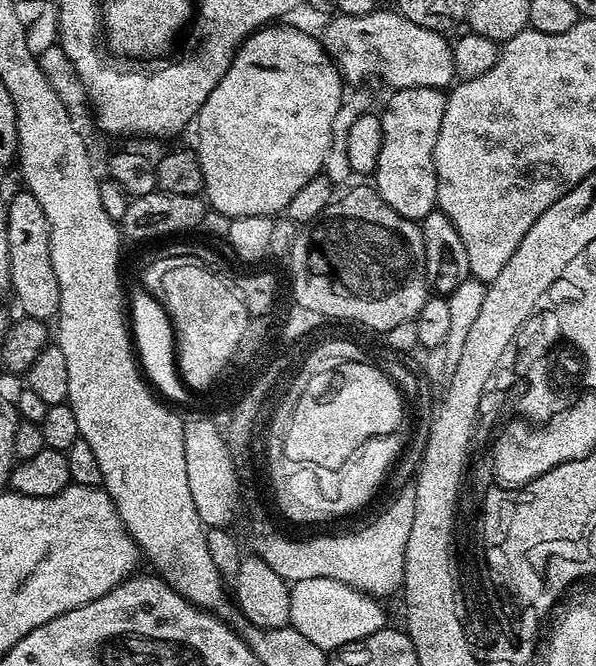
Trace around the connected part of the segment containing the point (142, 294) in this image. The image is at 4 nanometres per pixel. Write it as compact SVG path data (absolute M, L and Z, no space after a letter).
M147 289L136 290L133 294L131 292L128 300L128 317L137 359L147 381L163 399L171 403L186 401L190 390L179 373L176 363L175 332L163 303Z

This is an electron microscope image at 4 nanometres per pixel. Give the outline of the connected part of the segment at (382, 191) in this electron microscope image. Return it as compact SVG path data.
M401 88L391 93L392 97L388 100L384 112L380 116L382 122L382 154L378 154L378 162L376 163L376 171L374 173L374 187L377 194L384 199L389 206L404 215L406 219L417 222L423 221L426 214L430 214L437 207L436 203L436 171L434 170L434 146L438 142L438 130L442 130L442 114L446 114L446 96L441 89L438 88Z

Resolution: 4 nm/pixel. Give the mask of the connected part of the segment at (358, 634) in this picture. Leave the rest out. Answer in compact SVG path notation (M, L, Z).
M302 578L291 585L288 624L310 638L314 646L325 650L339 650L350 642L358 642L379 628L385 627L384 608L379 599L360 592L354 586L334 578Z

